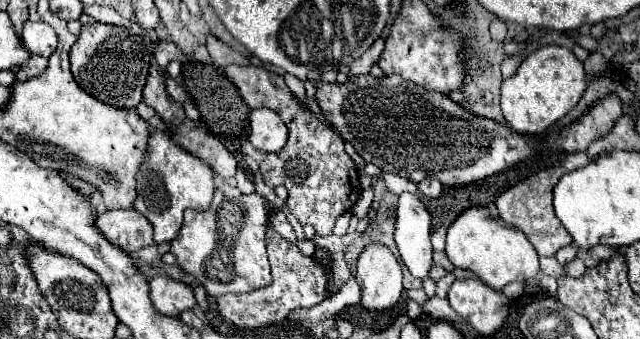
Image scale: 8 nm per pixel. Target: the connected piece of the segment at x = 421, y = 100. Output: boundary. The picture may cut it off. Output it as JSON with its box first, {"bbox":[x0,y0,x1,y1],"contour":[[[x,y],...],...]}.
{"bbox":[317,75,623,187],"contour":[[[355,75],[343,85],[325,83],[317,87],[317,103],[325,119],[333,123],[339,135],[349,141],[367,163],[375,163],[385,173],[395,173],[413,183],[439,179],[443,185],[451,187],[463,187],[507,171],[539,151],[585,151],[593,139],[611,131],[621,117],[619,111],[623,105],[619,97],[601,99],[579,121],[547,133],[539,143],[537,135],[523,135],[507,123],[477,117],[453,103],[447,95],[405,81],[401,75],[387,75],[381,79]]]}

